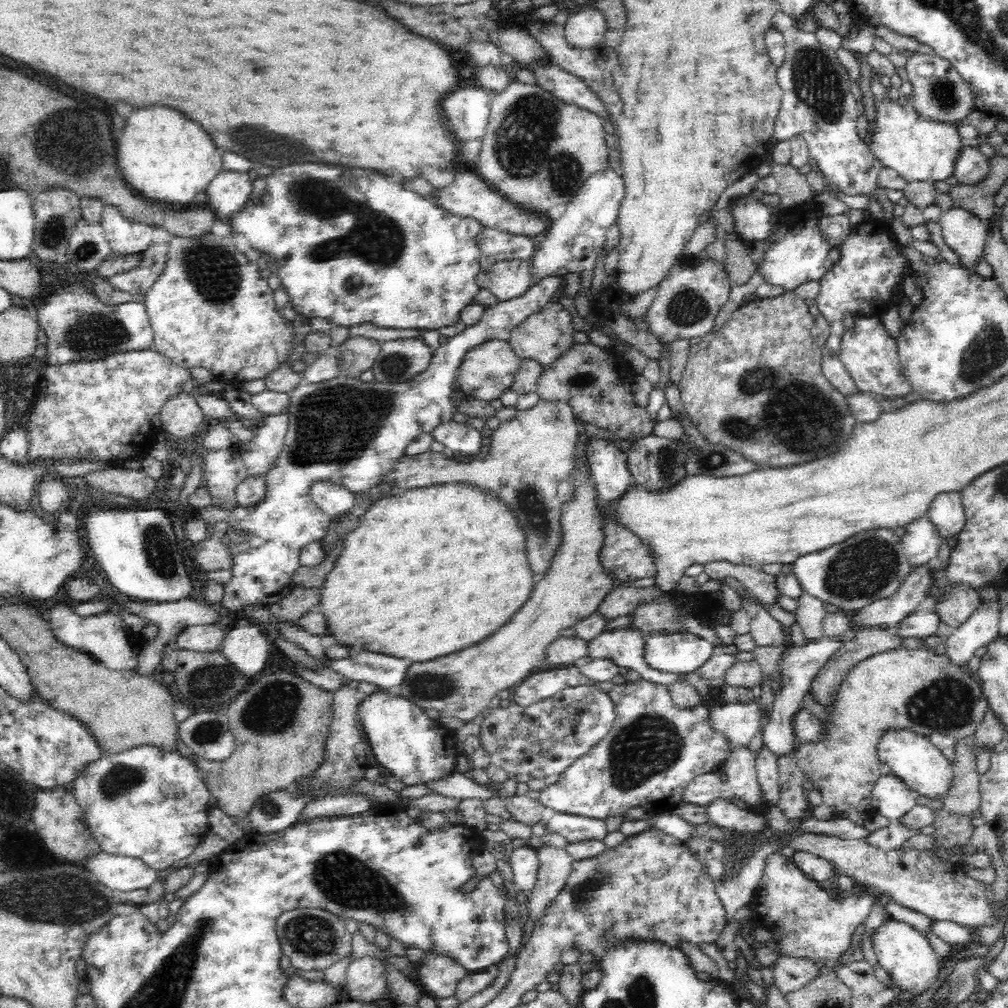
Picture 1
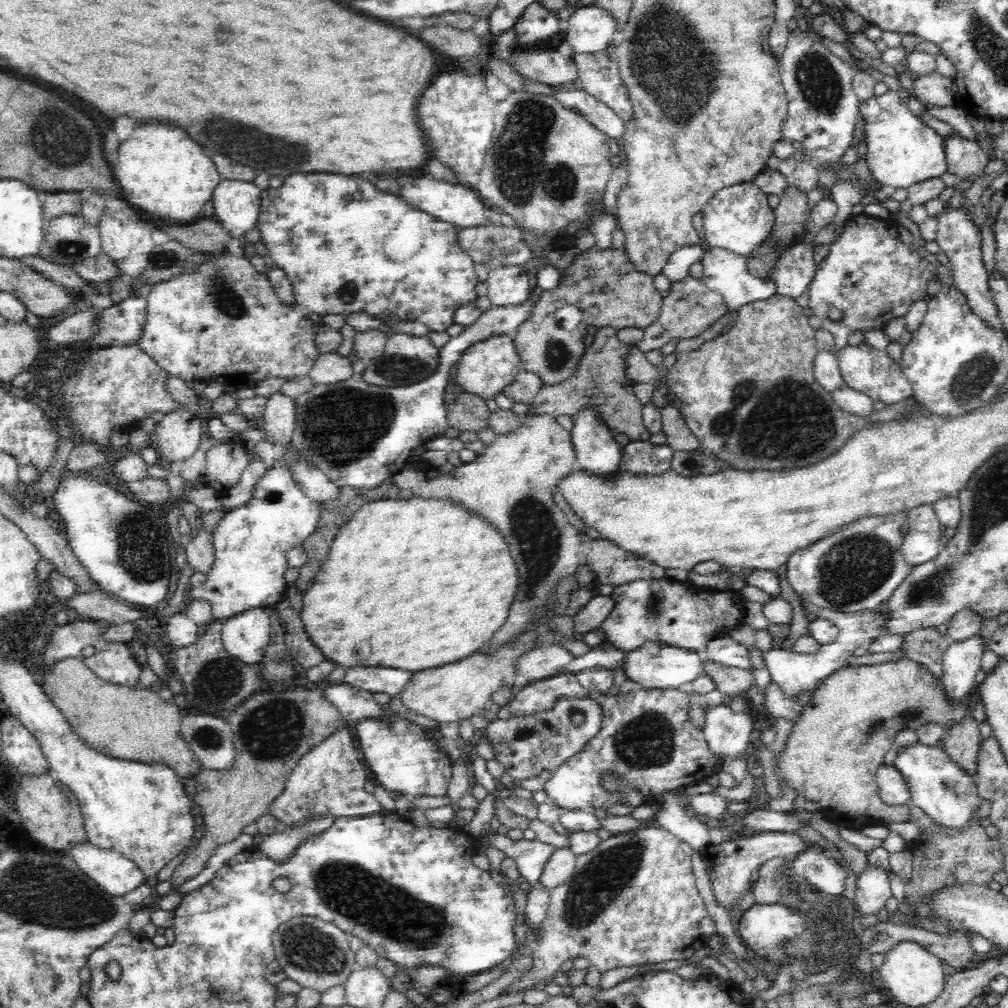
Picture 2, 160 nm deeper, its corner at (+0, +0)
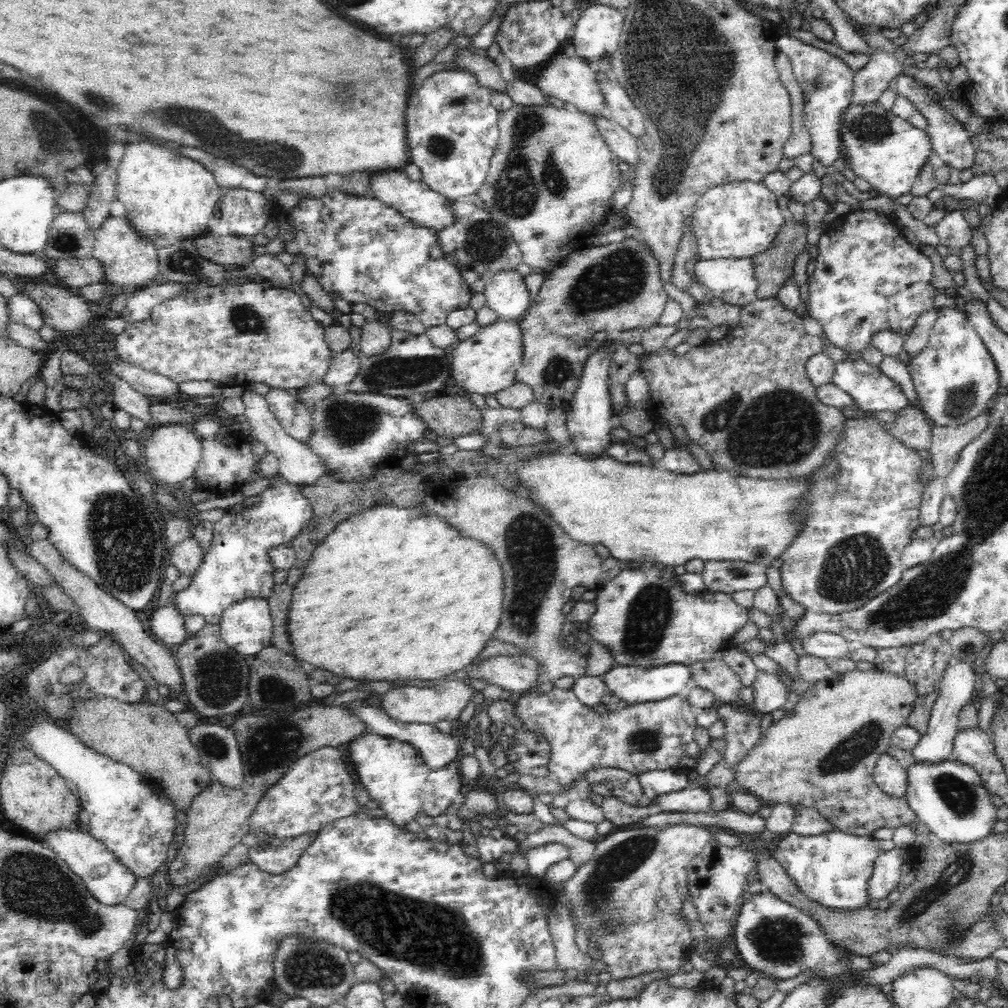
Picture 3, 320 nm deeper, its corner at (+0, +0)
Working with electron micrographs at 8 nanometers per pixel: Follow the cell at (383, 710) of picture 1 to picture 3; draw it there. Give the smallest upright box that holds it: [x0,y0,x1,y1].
[348,730,462,828]

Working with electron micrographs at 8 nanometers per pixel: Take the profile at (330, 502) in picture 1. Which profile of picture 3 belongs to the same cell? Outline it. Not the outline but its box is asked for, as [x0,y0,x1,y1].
[241,386,326,488]

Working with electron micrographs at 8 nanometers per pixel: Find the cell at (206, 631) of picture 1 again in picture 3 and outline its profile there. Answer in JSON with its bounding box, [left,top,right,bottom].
[150,592,189,645]

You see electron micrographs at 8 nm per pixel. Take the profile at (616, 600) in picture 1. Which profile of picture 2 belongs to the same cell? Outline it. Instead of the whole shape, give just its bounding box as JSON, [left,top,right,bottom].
[573,595,614,636]

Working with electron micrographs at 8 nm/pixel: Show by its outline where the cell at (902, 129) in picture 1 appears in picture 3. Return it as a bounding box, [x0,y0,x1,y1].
[839,101,932,199]

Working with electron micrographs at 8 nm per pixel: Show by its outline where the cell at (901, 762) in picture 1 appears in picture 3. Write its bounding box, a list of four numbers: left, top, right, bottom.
[904,758,998,843]

